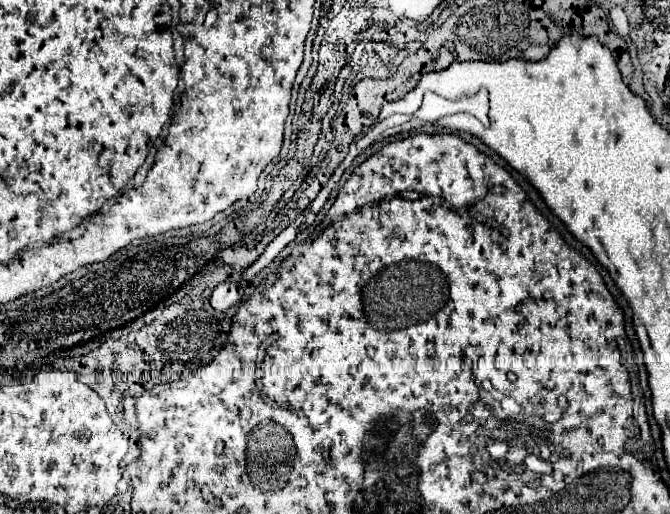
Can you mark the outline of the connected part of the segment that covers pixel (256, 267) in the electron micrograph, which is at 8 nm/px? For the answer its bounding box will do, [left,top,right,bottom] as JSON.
[242,224,298,280]

